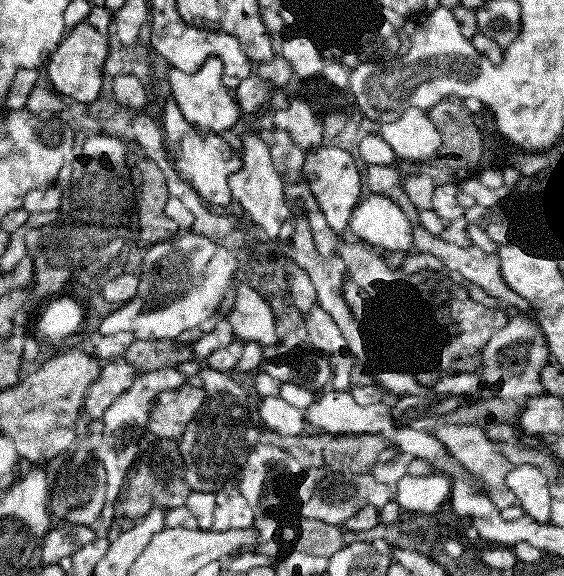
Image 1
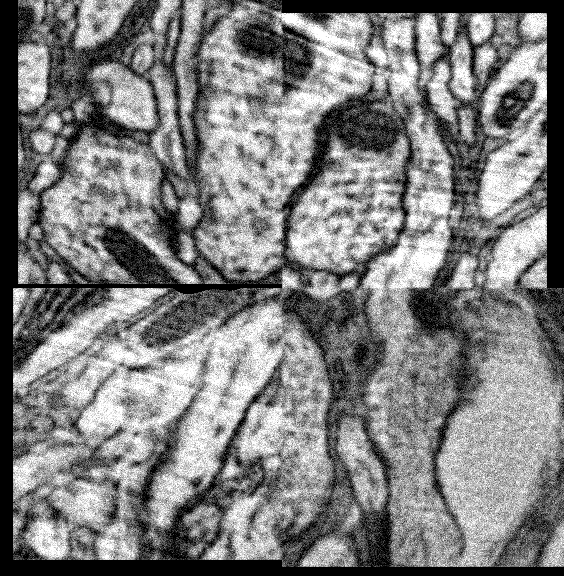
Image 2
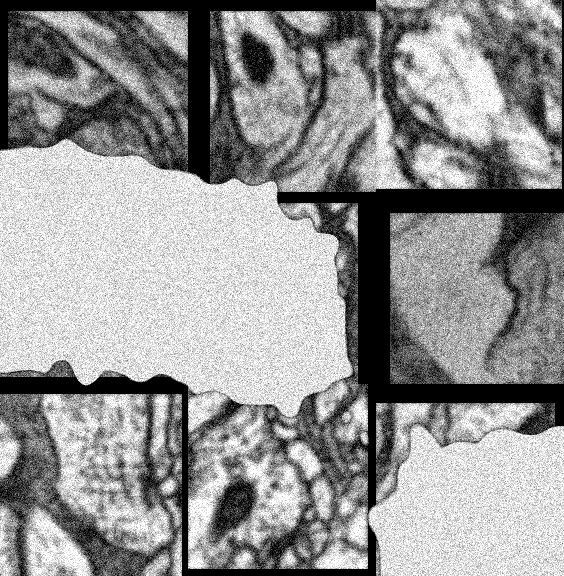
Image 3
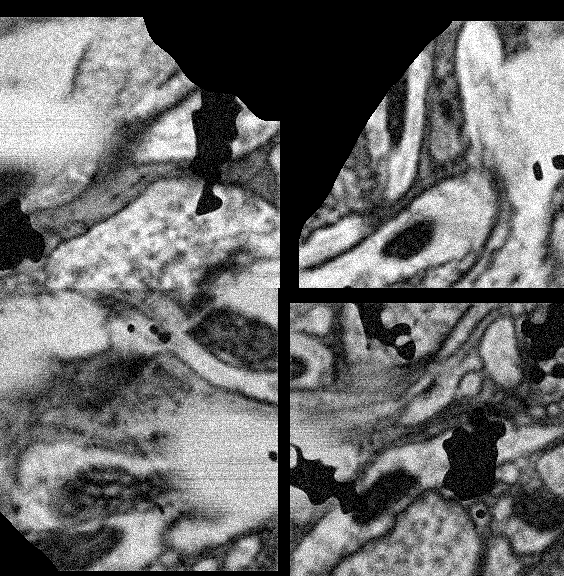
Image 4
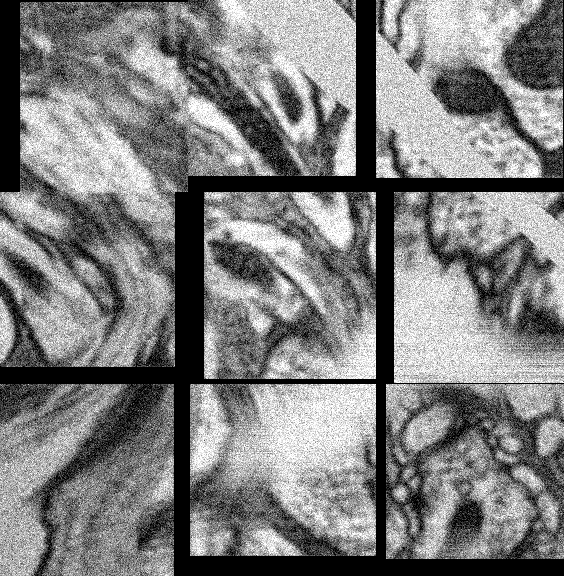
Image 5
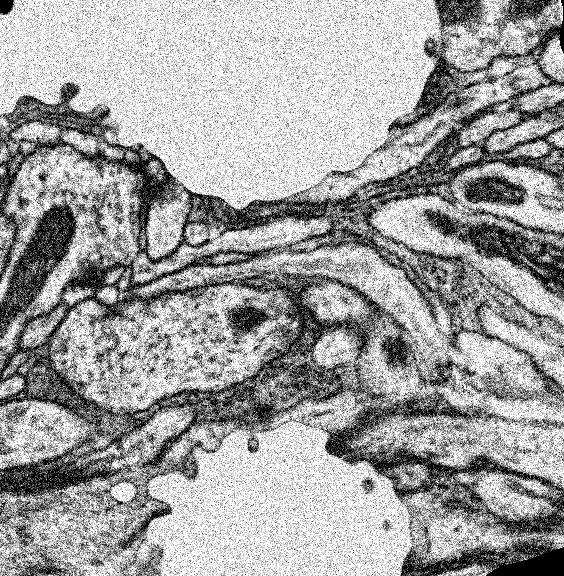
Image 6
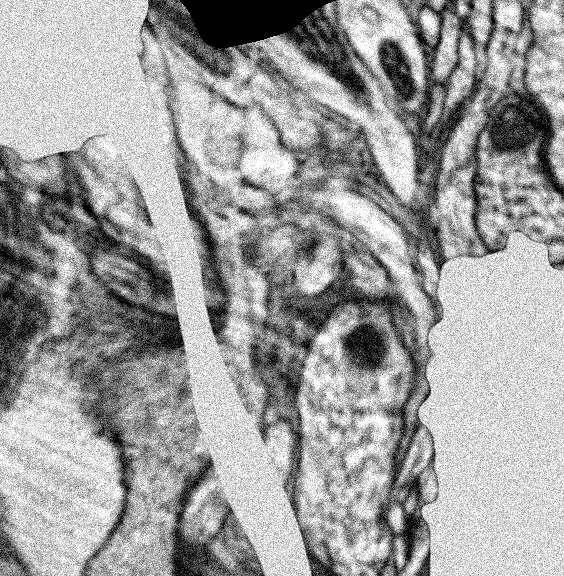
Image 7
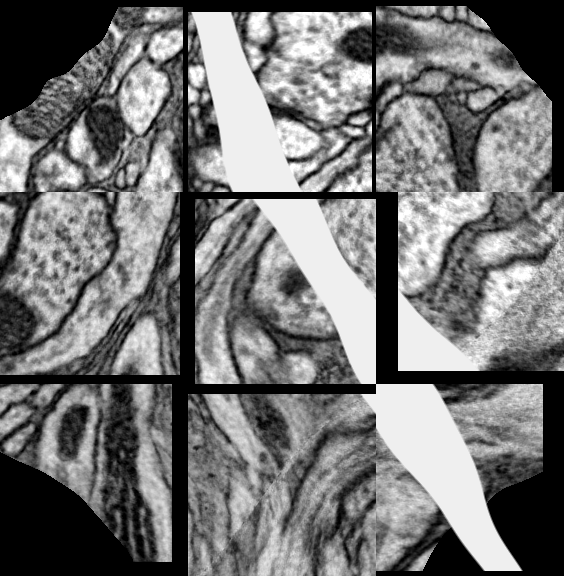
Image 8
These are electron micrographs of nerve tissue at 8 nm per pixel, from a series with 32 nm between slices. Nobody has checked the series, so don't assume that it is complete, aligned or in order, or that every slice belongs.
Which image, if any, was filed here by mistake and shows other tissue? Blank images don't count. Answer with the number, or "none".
1

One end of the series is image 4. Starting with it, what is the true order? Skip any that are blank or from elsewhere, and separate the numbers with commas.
4, 3, 5, 8, 6, 2, 7

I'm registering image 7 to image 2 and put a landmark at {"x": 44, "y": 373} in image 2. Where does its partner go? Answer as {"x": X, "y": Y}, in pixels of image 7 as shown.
{"x": 332, "y": 108}

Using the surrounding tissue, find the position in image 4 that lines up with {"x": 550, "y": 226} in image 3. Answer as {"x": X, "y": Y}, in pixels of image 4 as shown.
{"x": 20, "y": 189}

